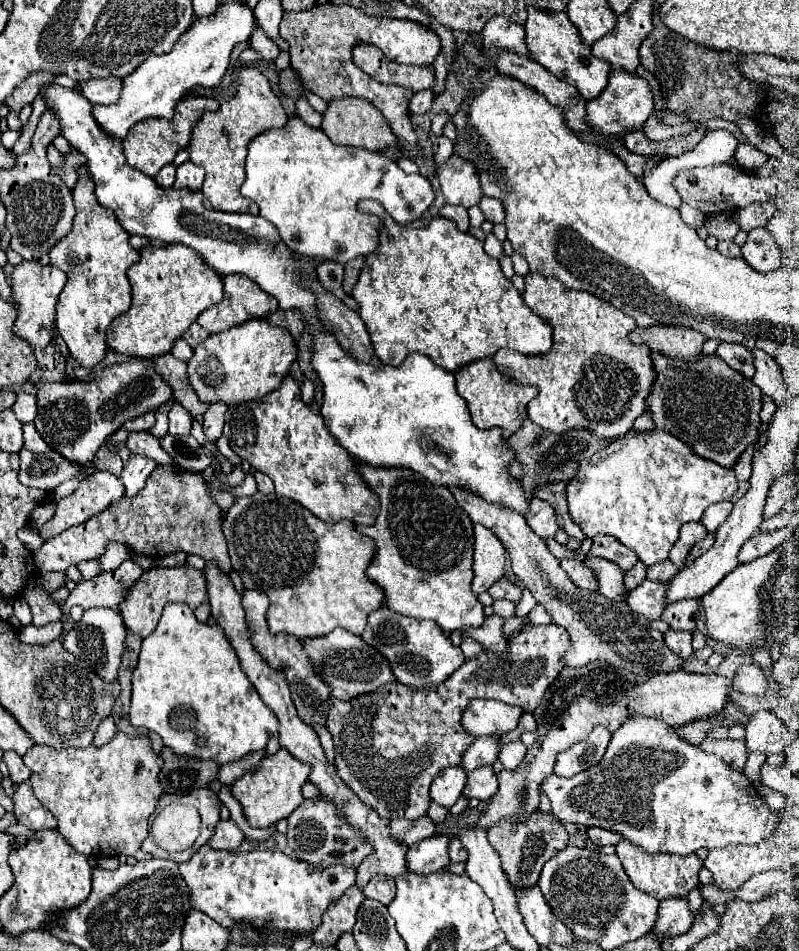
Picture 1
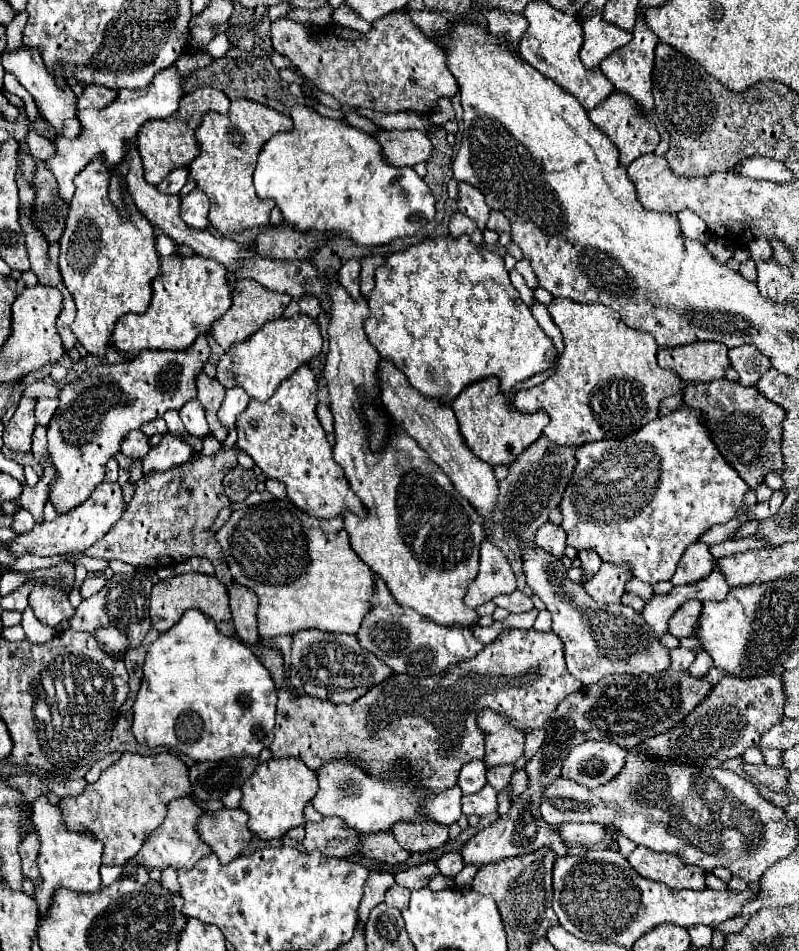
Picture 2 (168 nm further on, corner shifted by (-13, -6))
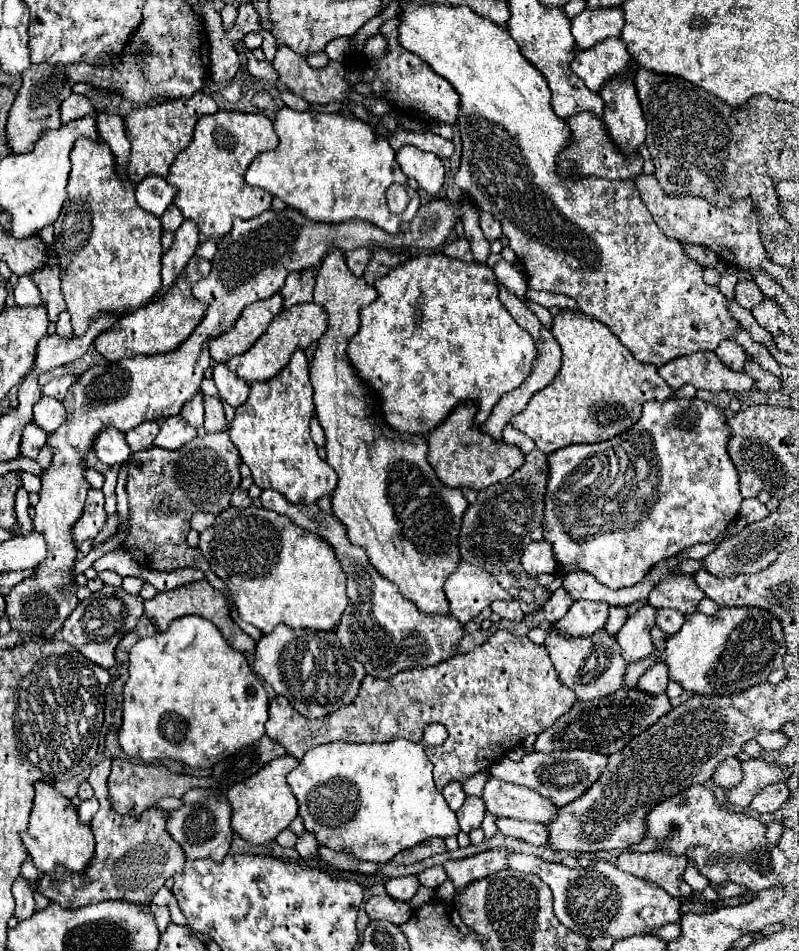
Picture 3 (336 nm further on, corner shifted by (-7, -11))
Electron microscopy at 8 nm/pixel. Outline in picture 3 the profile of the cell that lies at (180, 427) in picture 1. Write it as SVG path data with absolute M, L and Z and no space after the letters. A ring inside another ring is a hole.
M198 393L198 395L196 395L196 399L192 399L192 401L184 403L184 407L182 407L180 415L182 415L182 419L184 419L186 423L190 423L192 427L196 427L196 429L198 429L198 427L202 427L202 419L204 419L202 393Z

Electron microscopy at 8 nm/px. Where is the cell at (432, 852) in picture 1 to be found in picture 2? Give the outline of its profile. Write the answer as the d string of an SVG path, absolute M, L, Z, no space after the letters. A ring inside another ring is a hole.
M424 862L418 866L412 866L408 870L402 870L396 874L396 884L404 886L408 890L418 890L428 886L428 882L438 874L436 862Z

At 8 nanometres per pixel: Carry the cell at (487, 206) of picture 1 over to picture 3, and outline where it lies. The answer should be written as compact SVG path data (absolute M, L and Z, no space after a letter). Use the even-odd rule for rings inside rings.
M480 213L480 227L482 227L484 237L486 237L488 241L496 241L496 239L500 239L500 235L502 235L500 223L498 223L492 215L488 215L488 213Z

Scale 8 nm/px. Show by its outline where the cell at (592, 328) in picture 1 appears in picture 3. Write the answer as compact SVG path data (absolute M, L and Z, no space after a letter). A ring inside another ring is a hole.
M560 309L558 315L554 315L552 321L552 335L562 347L562 367L554 381L544 387L542 391L534 393L530 403L524 411L512 417L512 425L532 437L536 441L536 447L546 453L554 453L562 447L574 445L574 443L596 443L596 441L608 441L628 429L632 429L638 419L642 417L642 405L650 399L654 401L666 401L672 397L672 387L658 375L656 367L648 367L646 363L640 363L634 359L634 355L620 345L616 335L600 323L596 317L572 311L572 309Z

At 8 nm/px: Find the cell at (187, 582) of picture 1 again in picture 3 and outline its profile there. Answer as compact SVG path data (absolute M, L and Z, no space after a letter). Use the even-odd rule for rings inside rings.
M196 581L196 583L188 583L188 585L182 585L182 587L176 587L176 589L172 589L172 591L162 591L162 593L158 593L156 597L144 601L144 615L146 615L148 619L152 619L152 625L156 625L158 631L166 631L172 619L182 617L182 615L194 615L194 613L200 615L200 617L204 617L204 619L208 619L208 621L212 621L212 623L220 629L220 633L222 633L222 637L228 641L228 645L234 647L236 651L242 651L242 653L248 653L248 651L252 653L252 651L254 651L256 641L254 641L252 637L248 637L248 635L230 619L228 607L226 607L226 597L224 597L220 591L212 589L206 581Z

